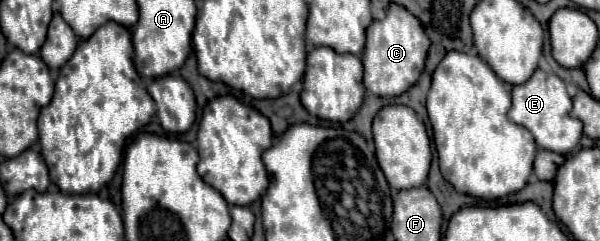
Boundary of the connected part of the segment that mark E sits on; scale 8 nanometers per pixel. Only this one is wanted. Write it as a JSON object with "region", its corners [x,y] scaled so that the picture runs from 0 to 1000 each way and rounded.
{"region":[[[892,290],[888,324],[882,324],[882,340],[875,340],[868,357],[855,357],[855,440],[848,456],[848,490],[858,515],[875,523],[892,564],[892,589],[898,614],[918,622],[928,639],[948,639],[965,606],[965,581],[972,556],[968,506],[962,490],[948,481],[952,448],[955,448],[955,432],[945,390],[942,340],[925,307]]]}

